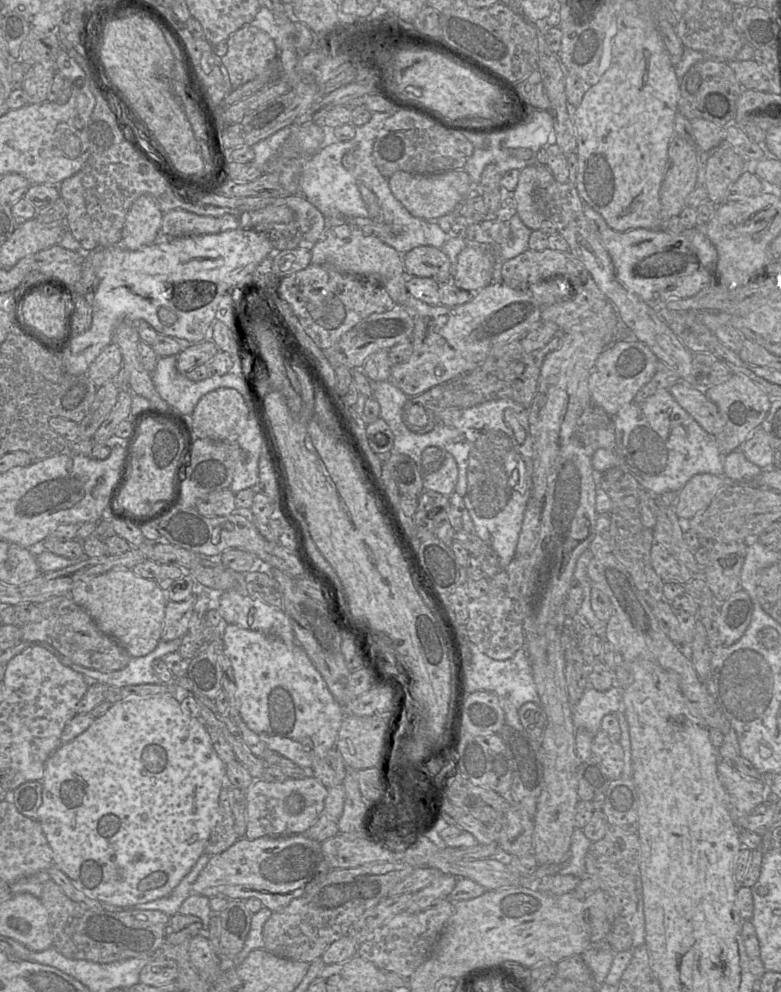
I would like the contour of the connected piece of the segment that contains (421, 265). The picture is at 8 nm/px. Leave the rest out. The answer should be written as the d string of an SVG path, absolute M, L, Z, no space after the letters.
M417 246L402 257L407 276L430 277L440 285L452 281L452 263L441 248Z

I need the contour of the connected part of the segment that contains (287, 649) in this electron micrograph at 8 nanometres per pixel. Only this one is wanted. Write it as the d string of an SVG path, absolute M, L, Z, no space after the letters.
M226 624L222 642L238 690L240 717L272 751L305 769L311 769L315 761L335 747L345 712L308 655L298 644L287 644L278 637L233 624Z

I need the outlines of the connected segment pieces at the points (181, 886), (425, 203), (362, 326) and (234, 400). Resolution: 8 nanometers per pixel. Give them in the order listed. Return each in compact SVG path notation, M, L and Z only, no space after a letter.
M202 854L191 871L168 895L125 909L159 910L169 917L177 914L182 903L192 894L192 884L196 881L200 872L204 869L210 858L211 856L208 854Z
M450 170L433 174L418 174L396 171L388 178L393 195L415 217L425 220L437 220L453 211L466 199L472 189L468 173L462 170Z
M398 303L392 309L373 313L345 333L332 347L324 350L334 365L344 365L349 369L361 369L369 356L382 349L390 349L396 344L412 341L414 320L407 309Z
M218 388L205 394L186 419L194 439L236 442L246 428L249 411L240 392Z

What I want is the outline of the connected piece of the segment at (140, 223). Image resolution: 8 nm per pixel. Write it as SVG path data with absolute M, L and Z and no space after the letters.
M138 197L126 214L121 246L138 250L157 241L162 217L163 212L151 197Z

